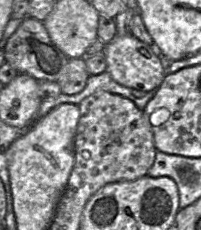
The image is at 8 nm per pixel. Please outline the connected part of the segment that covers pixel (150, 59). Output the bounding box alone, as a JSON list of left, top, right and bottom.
[104,34,167,92]

